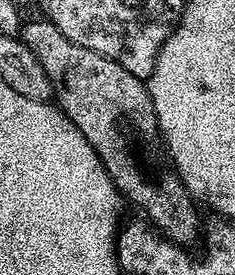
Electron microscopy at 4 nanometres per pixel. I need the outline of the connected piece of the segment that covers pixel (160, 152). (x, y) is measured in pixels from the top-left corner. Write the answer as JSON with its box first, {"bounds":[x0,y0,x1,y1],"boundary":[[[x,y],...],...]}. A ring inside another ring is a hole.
{"bounds":[20,19,200,245],"boundary":[[[37,19],[34,22],[27,21],[22,26],[20,38],[36,55],[37,61],[44,66],[44,74],[48,74],[48,78],[55,85],[54,96],[57,107],[76,125],[80,134],[88,138],[88,142],[102,159],[102,165],[106,167],[106,172],[123,197],[129,203],[131,200],[136,207],[143,208],[147,216],[145,219],[166,239],[174,244],[189,245],[189,240],[200,232],[198,212],[194,209],[196,201],[186,191],[186,187],[182,185],[182,180],[174,170],[173,163],[168,159],[168,153],[162,143],[162,133],[158,130],[158,115],[147,81],[136,74],[128,74],[128,70],[124,70],[120,62],[112,62],[110,58],[97,54],[88,47],[76,46],[49,20]]]}

